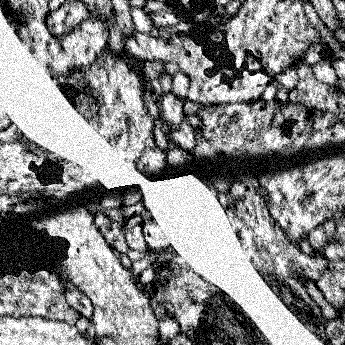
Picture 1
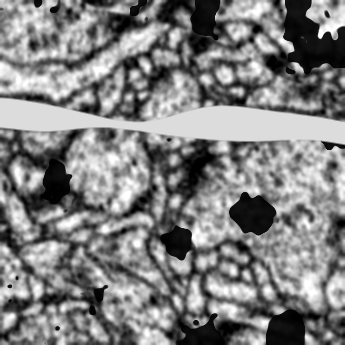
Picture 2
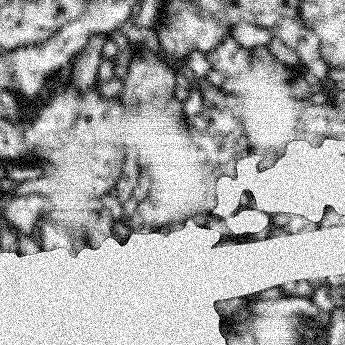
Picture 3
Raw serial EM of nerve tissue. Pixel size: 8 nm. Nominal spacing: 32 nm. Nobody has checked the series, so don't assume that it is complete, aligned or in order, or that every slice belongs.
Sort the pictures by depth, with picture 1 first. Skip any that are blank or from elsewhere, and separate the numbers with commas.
1, 3, 2

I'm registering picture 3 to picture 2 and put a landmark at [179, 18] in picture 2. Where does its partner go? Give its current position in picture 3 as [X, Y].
[182, 10]

